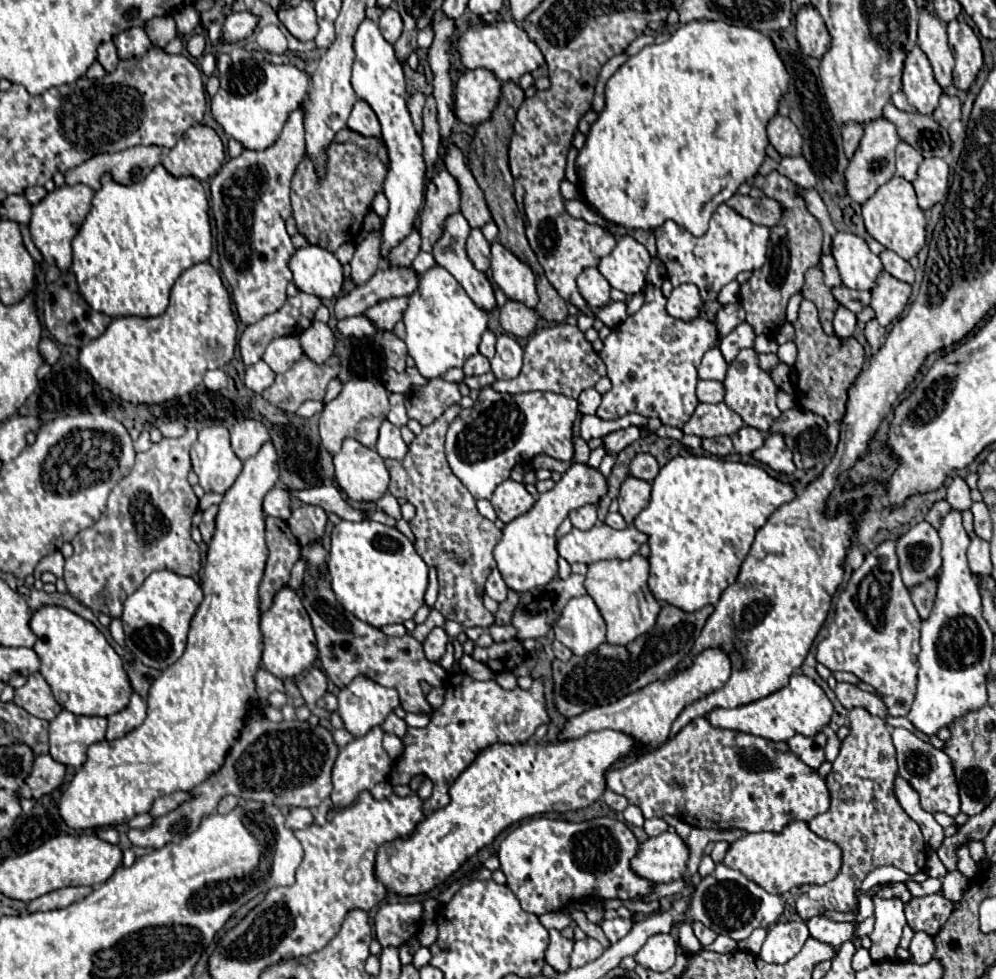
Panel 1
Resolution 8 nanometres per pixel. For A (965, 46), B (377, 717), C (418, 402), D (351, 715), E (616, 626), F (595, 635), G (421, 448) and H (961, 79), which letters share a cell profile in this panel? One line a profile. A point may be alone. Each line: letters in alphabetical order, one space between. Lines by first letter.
A H
B D
C
E
F
G

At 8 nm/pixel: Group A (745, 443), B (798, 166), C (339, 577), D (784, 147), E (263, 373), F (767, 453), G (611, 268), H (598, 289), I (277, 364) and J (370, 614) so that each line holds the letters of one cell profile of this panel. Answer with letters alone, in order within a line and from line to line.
A
B
C J
D
E
F
G
H
I

